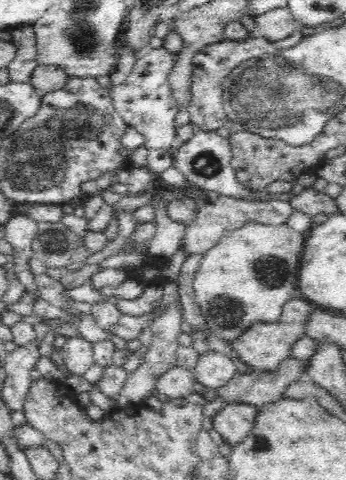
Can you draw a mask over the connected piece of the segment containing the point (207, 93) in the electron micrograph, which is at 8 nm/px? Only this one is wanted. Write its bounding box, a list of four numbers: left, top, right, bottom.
[187,29,303,132]

